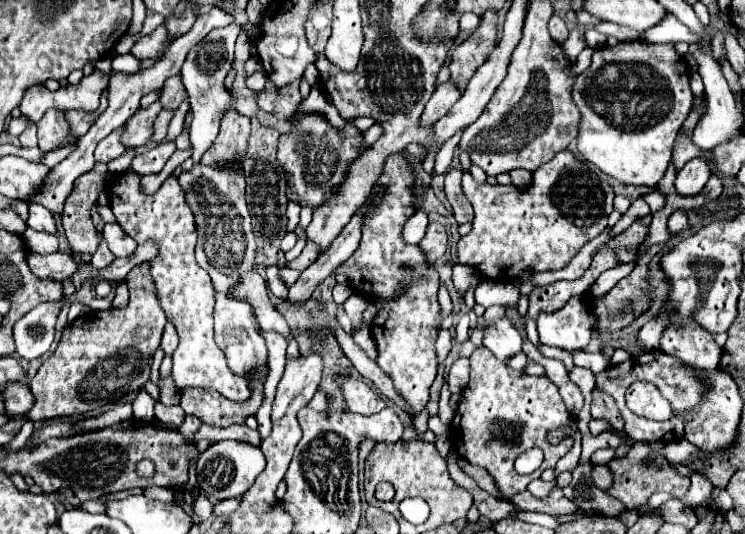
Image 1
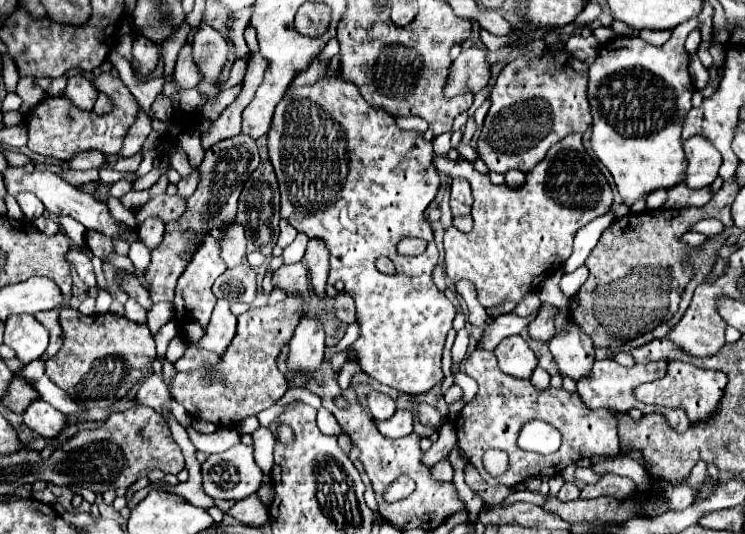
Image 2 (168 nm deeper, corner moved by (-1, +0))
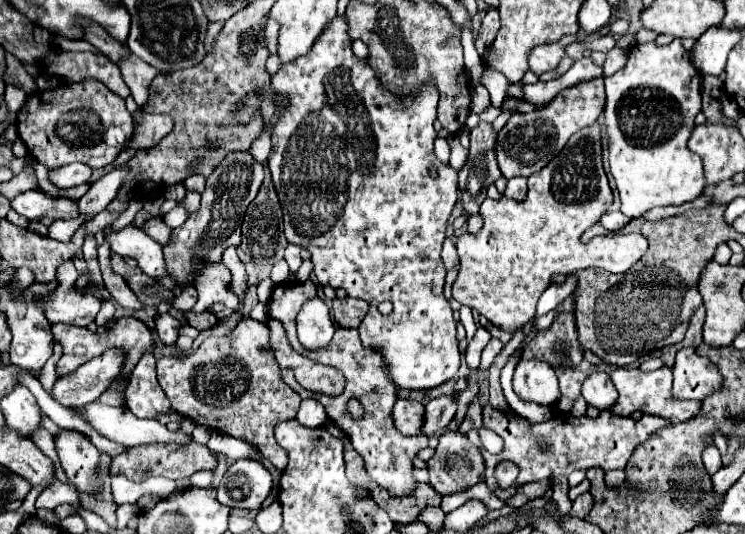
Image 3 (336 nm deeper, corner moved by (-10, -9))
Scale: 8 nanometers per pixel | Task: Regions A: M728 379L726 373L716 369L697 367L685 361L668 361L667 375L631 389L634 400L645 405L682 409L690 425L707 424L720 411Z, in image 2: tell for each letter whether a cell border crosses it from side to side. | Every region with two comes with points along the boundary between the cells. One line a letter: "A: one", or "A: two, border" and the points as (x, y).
A: one

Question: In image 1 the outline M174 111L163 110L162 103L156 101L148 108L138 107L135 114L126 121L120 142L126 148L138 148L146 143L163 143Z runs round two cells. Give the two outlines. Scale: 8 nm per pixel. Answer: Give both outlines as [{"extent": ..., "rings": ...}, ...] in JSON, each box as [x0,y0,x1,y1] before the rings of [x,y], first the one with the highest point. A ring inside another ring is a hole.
[{"extent":[120,101,162,149],"rings":[[[160,101],[150,104],[148,108],[138,107],[138,110],[135,114],[132,114],[130,119],[126,121],[125,127],[123,127],[120,136],[120,142],[123,143],[123,146],[136,149],[148,143],[152,138],[156,116],[162,110]]]},{"extent":[149,110,174,143],"rings":[[[162,110],[160,113],[158,113],[158,116],[156,116],[156,121],[154,121],[154,130],[152,138],[149,140],[150,143],[163,143],[173,115],[174,111],[171,110]]]}]

